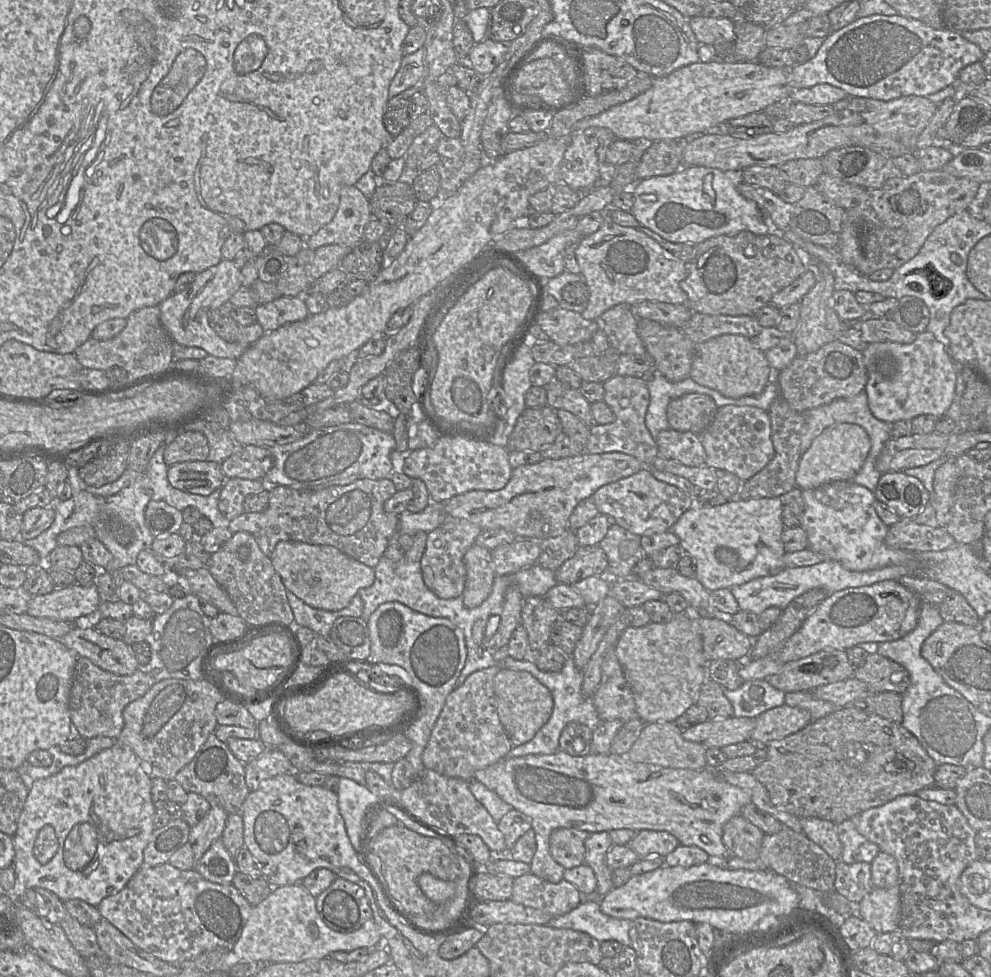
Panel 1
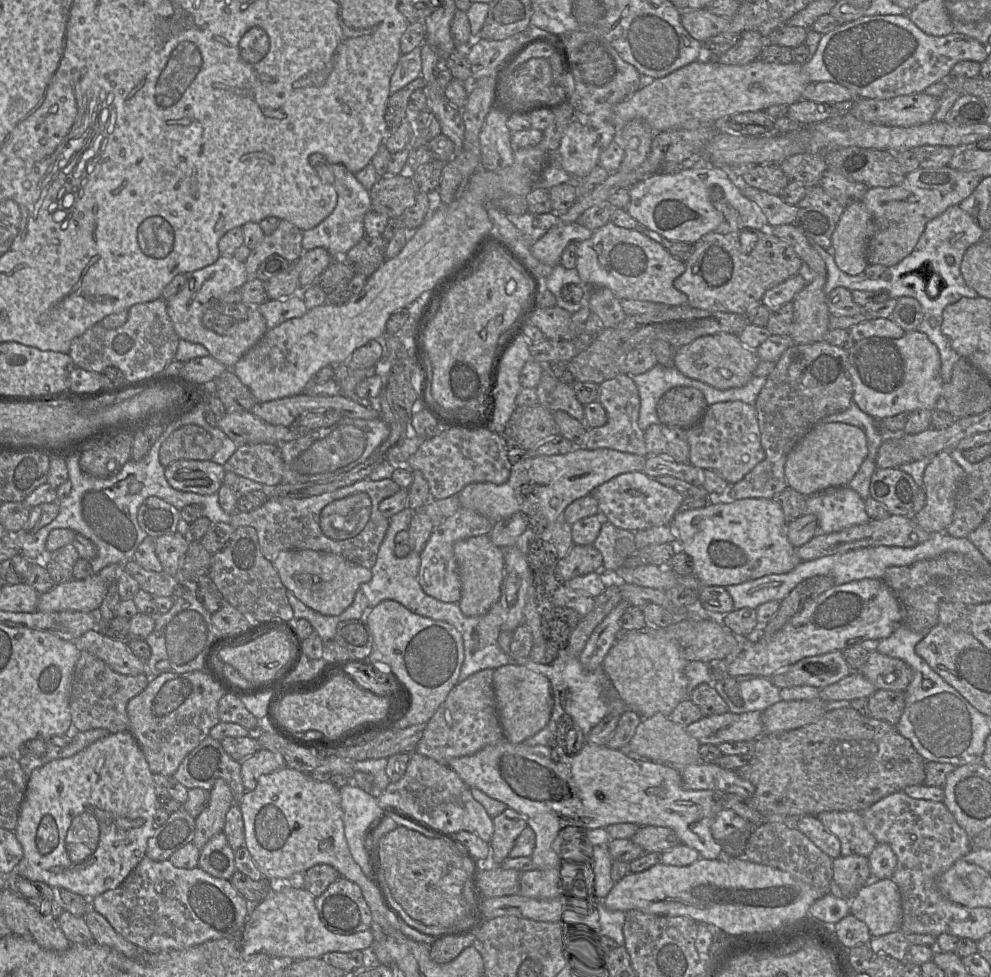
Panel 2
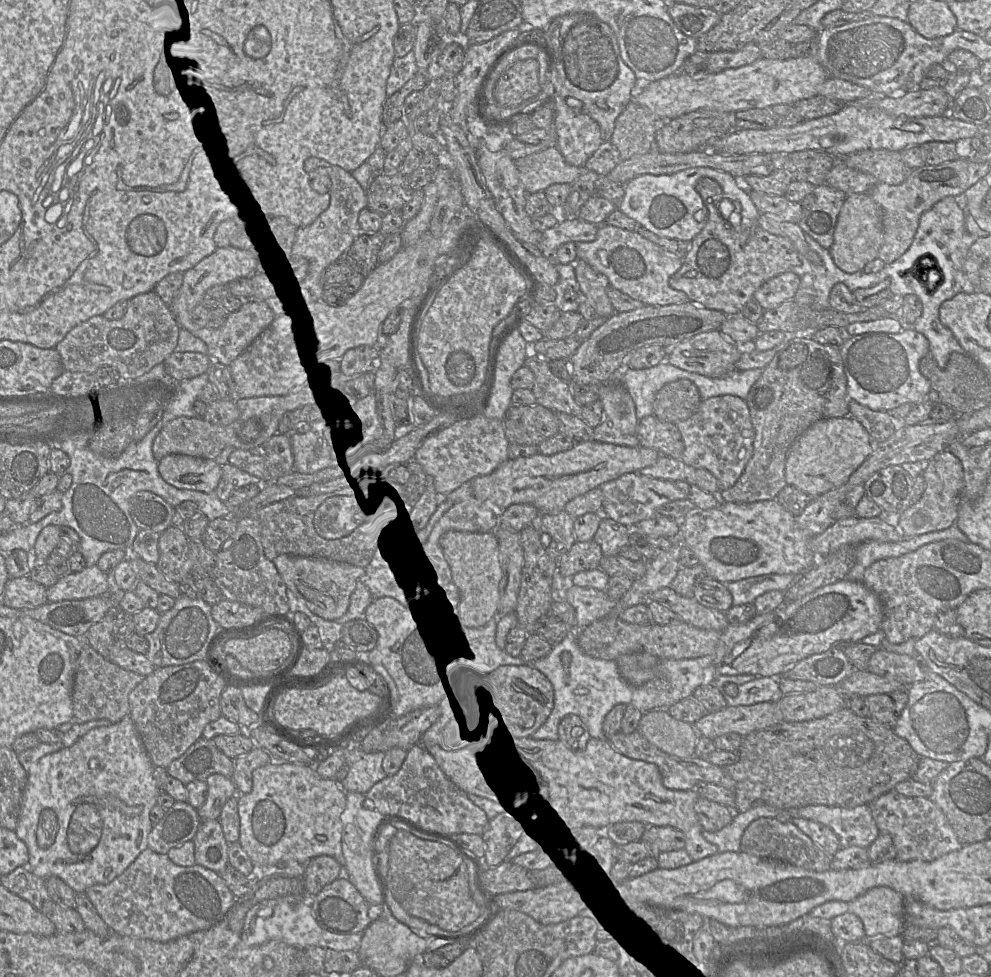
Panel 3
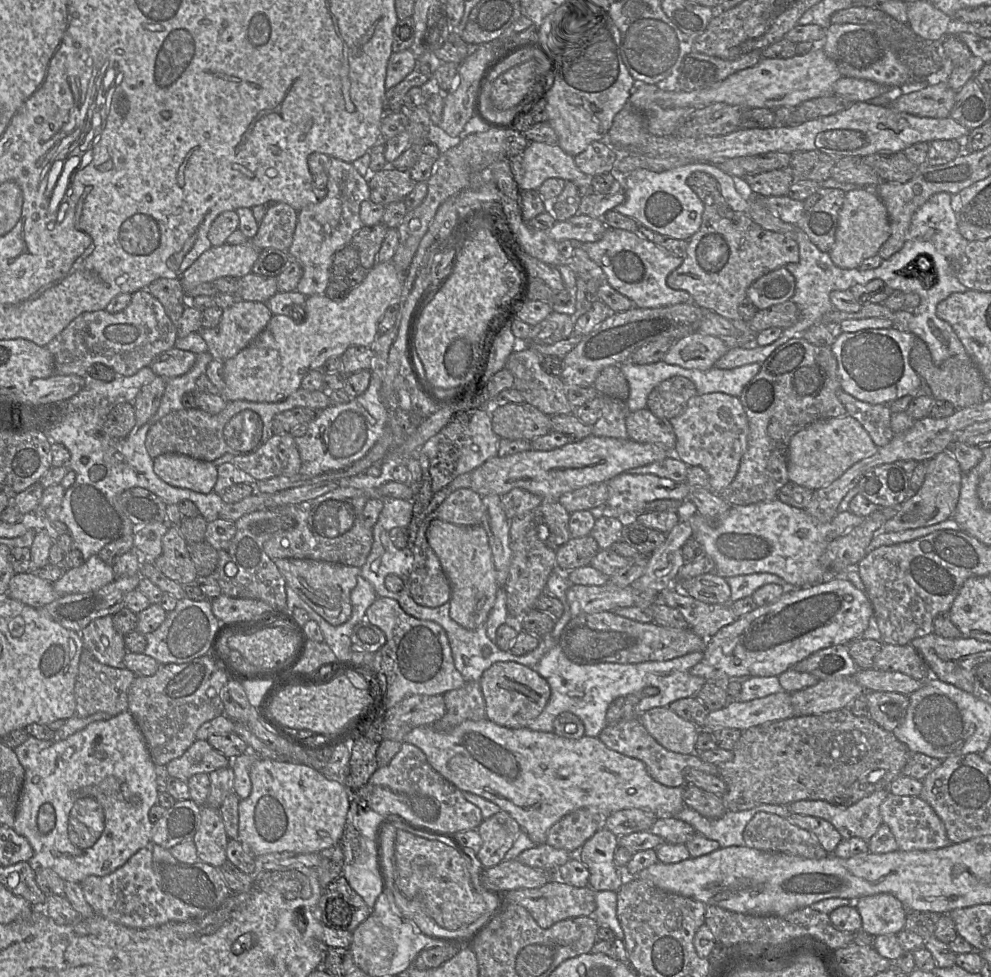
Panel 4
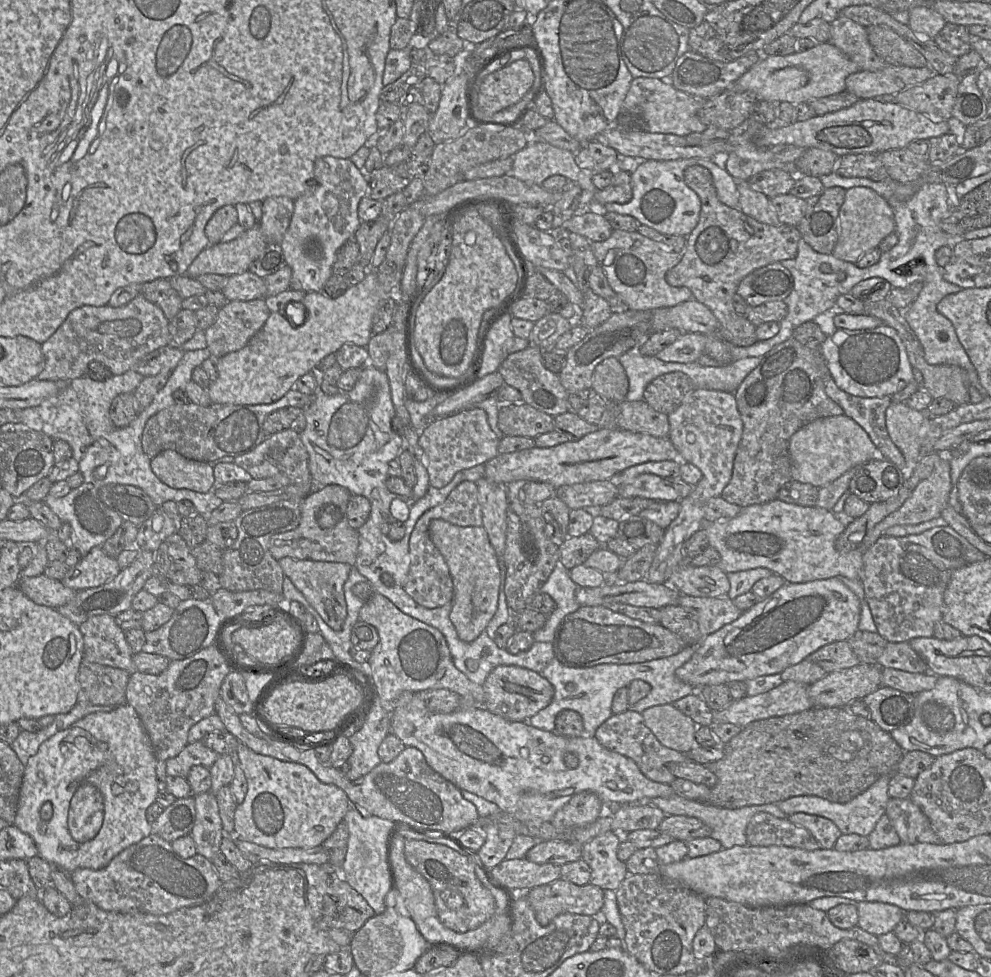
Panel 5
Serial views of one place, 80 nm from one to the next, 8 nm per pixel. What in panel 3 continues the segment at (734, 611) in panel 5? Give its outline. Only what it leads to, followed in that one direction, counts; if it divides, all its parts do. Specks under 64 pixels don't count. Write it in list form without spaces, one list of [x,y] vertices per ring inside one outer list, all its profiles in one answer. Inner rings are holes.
[[[670,587],[661,588],[649,596],[675,612],[680,620],[702,629],[722,632],[728,626],[725,612],[703,606],[693,597],[684,597]]]

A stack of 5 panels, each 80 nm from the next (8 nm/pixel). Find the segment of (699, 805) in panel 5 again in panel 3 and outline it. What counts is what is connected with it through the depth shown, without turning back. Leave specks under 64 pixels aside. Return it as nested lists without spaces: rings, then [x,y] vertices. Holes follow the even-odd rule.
[[[757,806],[745,812],[734,812],[732,821],[718,831],[703,829],[704,838],[716,845],[719,852],[740,851],[741,838],[747,826],[759,817],[774,817],[781,821],[792,821],[796,816],[794,810],[774,809],[767,806]]]

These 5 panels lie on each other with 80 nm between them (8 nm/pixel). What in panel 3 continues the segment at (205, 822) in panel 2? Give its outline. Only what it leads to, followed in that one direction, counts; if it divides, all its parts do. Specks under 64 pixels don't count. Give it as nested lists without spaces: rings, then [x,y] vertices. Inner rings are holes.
[[[212,774],[206,779],[208,790],[204,804],[197,810],[201,821],[219,819],[226,801],[237,795],[233,780],[221,774]]]

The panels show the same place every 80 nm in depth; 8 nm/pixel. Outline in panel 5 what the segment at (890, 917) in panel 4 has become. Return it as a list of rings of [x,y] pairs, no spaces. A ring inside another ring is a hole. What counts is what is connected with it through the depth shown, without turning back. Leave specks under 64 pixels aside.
[[[859,902],[857,913],[858,926],[875,936],[892,932],[905,914],[901,908],[882,902]]]

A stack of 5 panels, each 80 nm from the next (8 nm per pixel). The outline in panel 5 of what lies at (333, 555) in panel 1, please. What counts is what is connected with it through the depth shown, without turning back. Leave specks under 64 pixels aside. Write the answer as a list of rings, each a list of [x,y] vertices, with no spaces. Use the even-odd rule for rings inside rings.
[[[284,557],[279,564],[296,588],[316,609],[324,622],[334,631],[340,631],[347,617],[347,604],[344,595],[344,584],[348,579],[351,565],[339,562],[314,561]]]

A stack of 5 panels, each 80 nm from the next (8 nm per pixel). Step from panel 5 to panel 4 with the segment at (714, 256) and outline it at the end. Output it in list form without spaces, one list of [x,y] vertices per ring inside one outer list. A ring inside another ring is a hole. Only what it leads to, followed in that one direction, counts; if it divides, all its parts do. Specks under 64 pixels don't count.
[[[696,171],[688,177],[687,184],[698,195],[698,197],[701,199],[701,201],[704,204],[702,223],[701,223],[699,230],[687,241],[687,250],[686,250],[685,256],[683,257],[682,264],[668,275],[667,285],[672,289],[687,291],[691,296],[692,302],[695,303],[697,306],[699,306],[703,309],[713,310],[717,314],[728,319],[733,324],[733,326],[735,328],[735,332],[734,332],[734,344],[735,345],[731,345],[731,346],[743,346],[745,348],[754,348],[757,346],[755,344],[755,338],[756,338],[757,332],[754,329],[752,329],[749,322],[746,322],[740,316],[740,314],[738,312],[738,306],[739,306],[740,302],[747,296],[746,293],[747,293],[748,287],[755,280],[757,280],[759,277],[761,277],[764,274],[767,274],[777,268],[785,267],[789,263],[798,262],[799,258],[800,258],[799,245],[795,239],[795,236],[766,230],[763,227],[761,227],[758,223],[756,223],[749,216],[749,214],[741,213],[739,211],[732,210],[731,207],[726,203],[725,199],[723,198],[723,196],[721,194],[721,189],[720,189],[720,185],[718,183],[718,181],[712,175],[710,175],[706,172]]]

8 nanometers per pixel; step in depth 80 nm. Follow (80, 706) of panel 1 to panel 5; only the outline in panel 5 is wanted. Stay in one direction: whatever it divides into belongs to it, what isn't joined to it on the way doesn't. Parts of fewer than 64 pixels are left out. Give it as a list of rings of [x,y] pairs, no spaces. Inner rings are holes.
[[[82,658],[78,671],[77,703],[82,706],[127,704],[129,676],[126,670],[90,663]]]

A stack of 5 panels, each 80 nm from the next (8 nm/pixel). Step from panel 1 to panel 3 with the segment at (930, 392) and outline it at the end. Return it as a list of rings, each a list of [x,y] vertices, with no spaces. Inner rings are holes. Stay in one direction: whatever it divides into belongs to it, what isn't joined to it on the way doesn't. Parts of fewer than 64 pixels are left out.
[[[904,327],[898,333],[867,332],[849,336],[839,350],[849,398],[871,410],[887,412],[902,404],[919,404],[932,389],[919,370],[920,360],[930,354],[929,341],[912,327]]]

